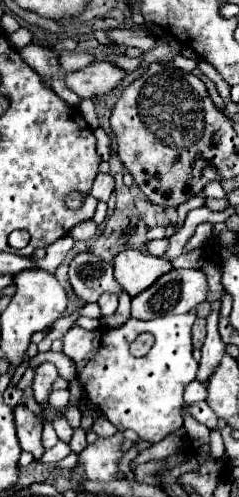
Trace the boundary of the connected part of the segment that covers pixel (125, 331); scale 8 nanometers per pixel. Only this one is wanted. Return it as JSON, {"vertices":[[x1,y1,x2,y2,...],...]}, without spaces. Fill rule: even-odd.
{"vertices":[[195,314,161,316,155,320,127,320,119,328,89,332,73,324,63,336,63,352,75,362,77,378,83,382,87,398,103,412,119,430,133,430,149,444,163,440,183,426,181,408,183,392,195,380,199,364,191,356,191,326],[143,332,155,336,155,344,147,356,135,358,129,354,129,344]]}

